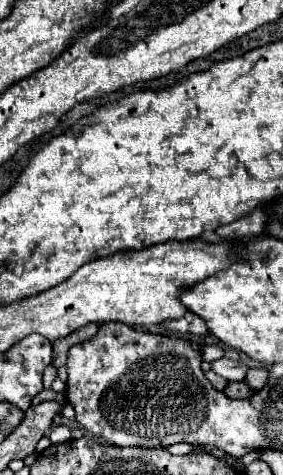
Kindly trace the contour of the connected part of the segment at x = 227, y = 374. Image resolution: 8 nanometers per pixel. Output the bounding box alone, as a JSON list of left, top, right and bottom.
[210,357,246,381]

